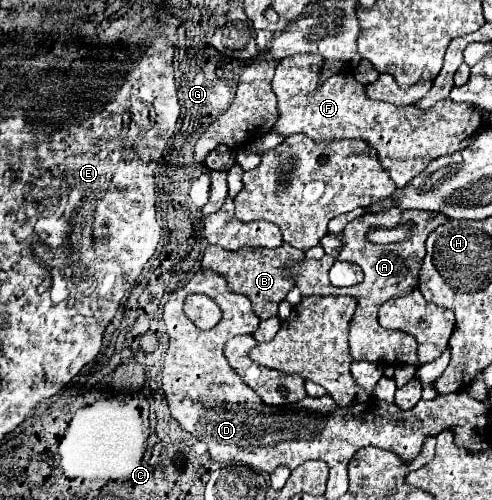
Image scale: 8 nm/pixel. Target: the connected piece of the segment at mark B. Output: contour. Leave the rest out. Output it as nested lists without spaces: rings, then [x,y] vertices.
[[[286,242],[280,248],[240,248],[240,252],[228,252],[220,246],[208,246],[202,258],[202,268],[214,270],[226,278],[228,288],[236,294],[246,294],[252,302],[252,310],[260,320],[268,320],[278,314],[278,304],[286,298],[288,290],[296,286],[296,280],[288,274],[288,268],[300,264],[306,254]]]

